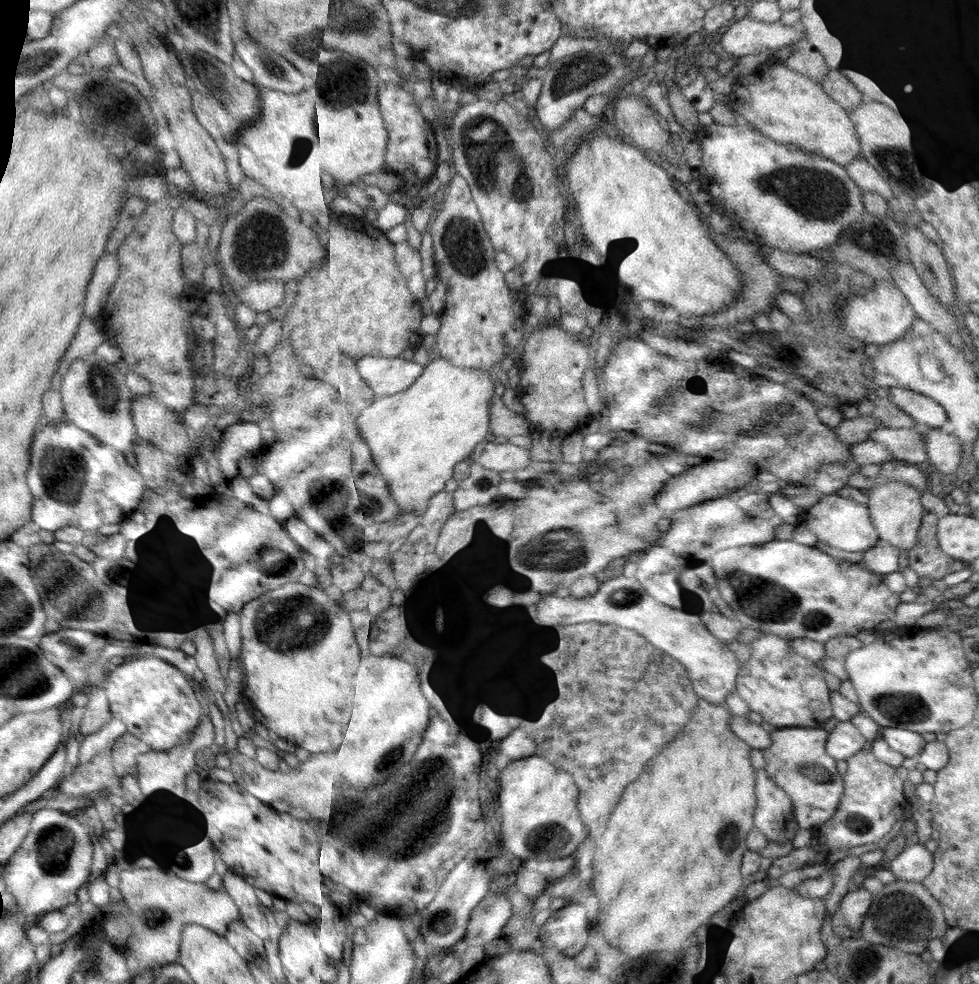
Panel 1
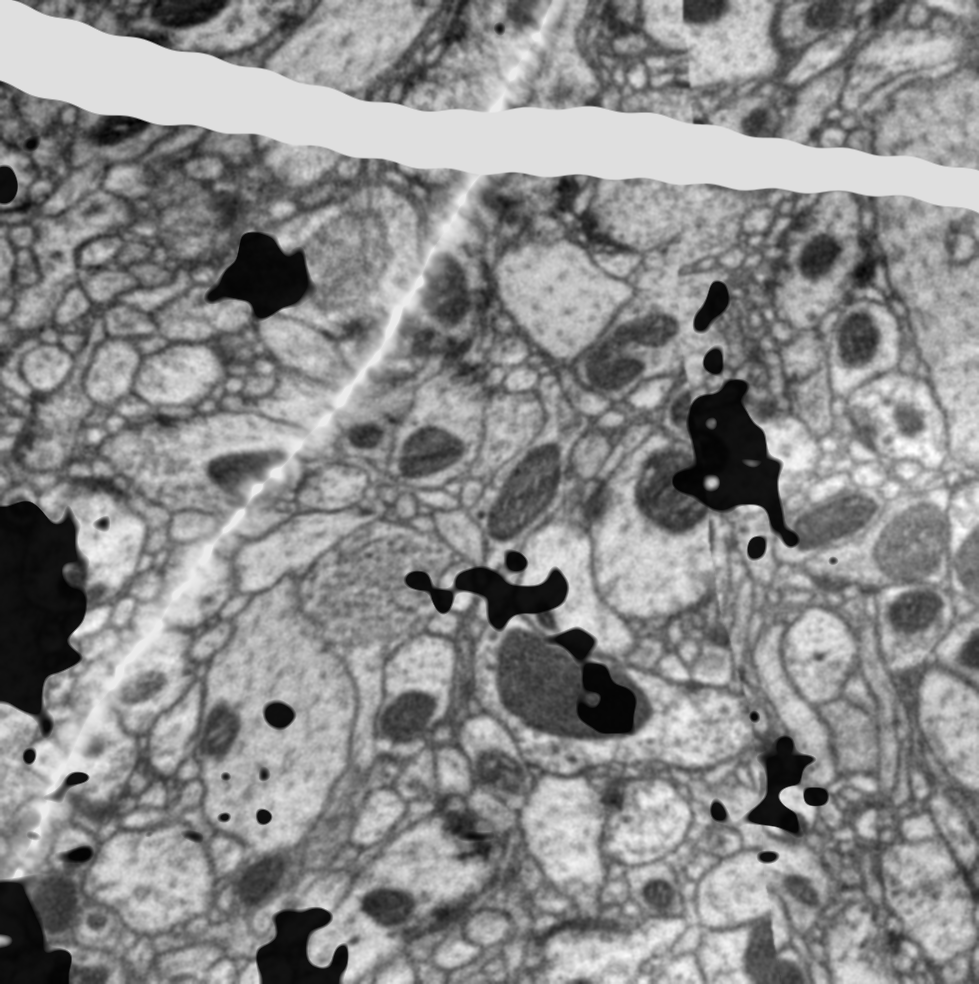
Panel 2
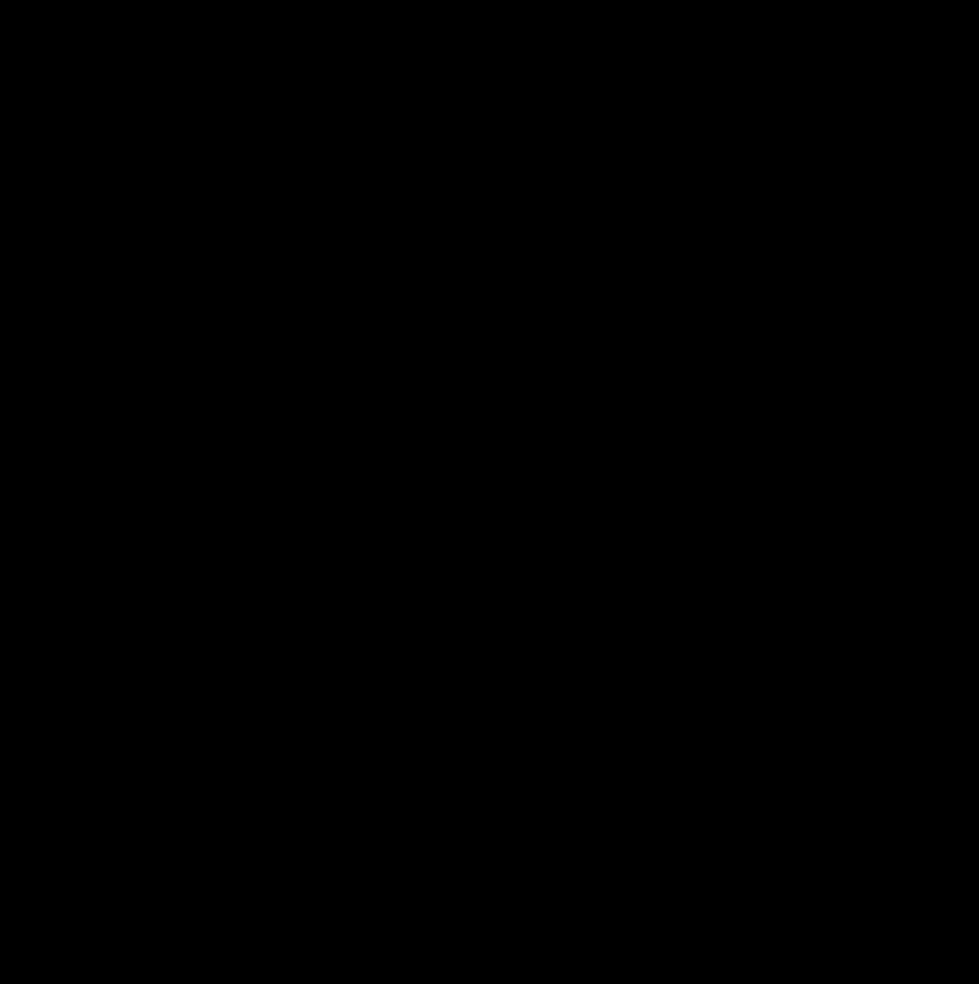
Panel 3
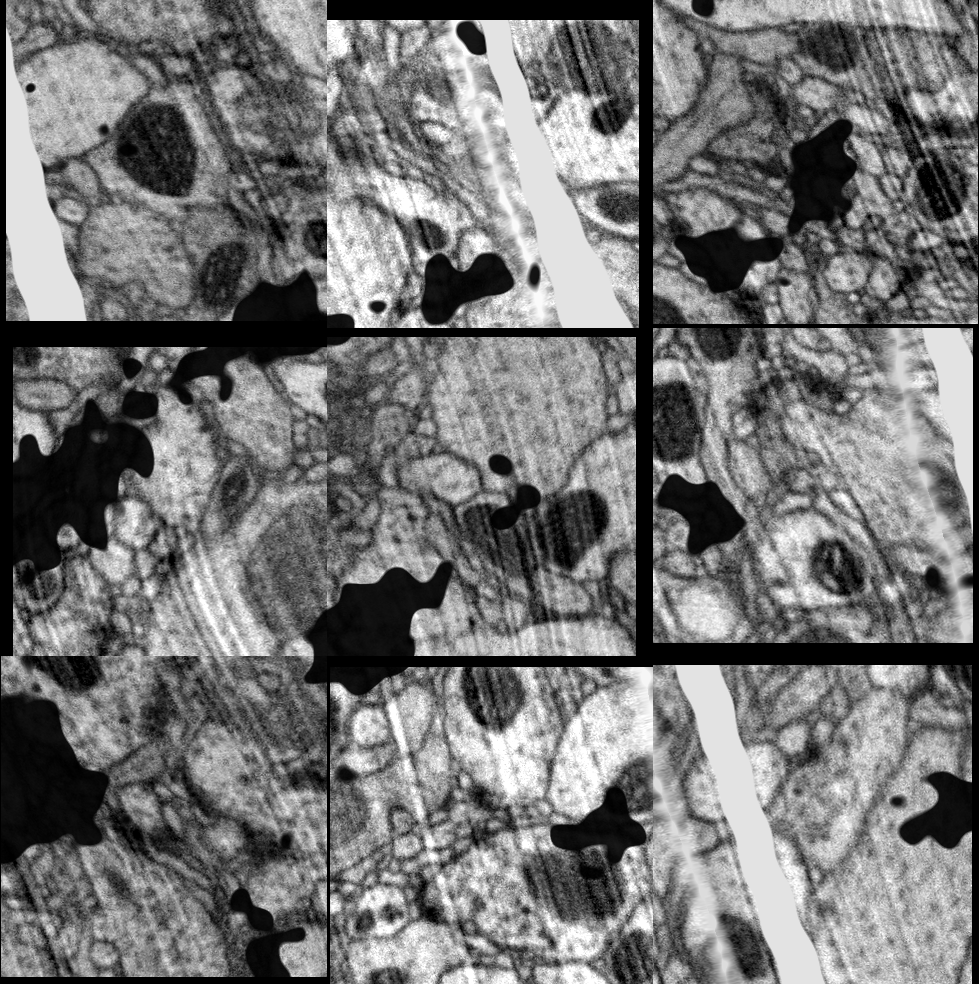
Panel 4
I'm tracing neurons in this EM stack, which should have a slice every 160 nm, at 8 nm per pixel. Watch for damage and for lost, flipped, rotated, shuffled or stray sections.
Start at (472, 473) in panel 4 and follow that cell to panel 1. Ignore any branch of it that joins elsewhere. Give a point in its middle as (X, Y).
(746, 37)

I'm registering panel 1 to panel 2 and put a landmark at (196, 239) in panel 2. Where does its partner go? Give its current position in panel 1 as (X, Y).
(847, 389)

